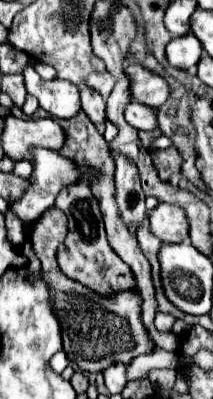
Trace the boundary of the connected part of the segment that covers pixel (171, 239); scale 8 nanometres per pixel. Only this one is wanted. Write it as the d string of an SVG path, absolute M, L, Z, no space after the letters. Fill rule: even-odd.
M160 203L150 213L150 227L164 243L182 243L188 239L188 217L184 209L168 203Z

